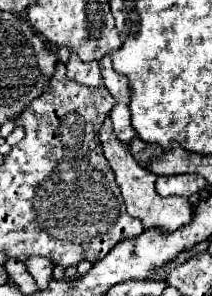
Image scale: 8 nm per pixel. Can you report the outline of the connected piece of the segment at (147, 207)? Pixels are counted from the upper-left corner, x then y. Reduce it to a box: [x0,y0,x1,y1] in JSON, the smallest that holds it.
[98,119,194,233]

